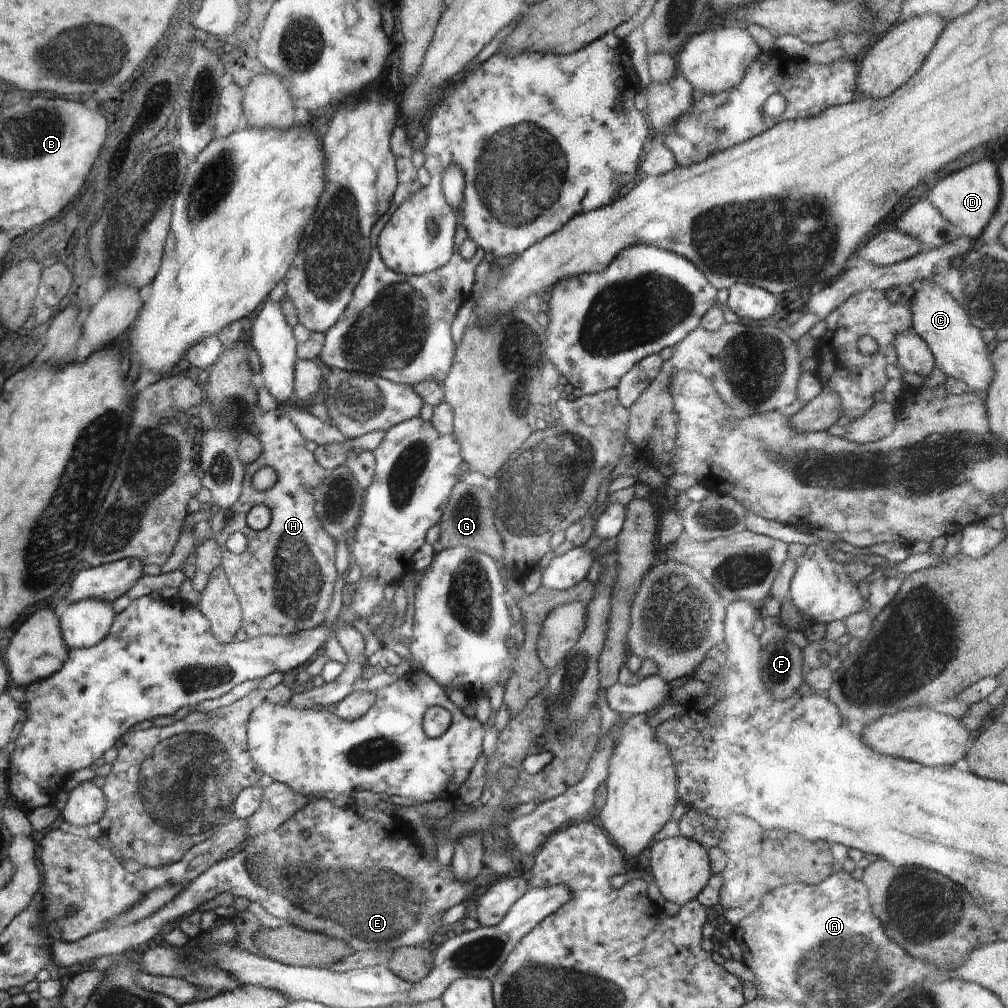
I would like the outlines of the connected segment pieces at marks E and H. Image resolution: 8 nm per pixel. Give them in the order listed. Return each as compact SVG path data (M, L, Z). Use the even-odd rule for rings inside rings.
M319 797L315 801L306 803L296 814L293 814L286 822L283 822L281 825L278 825L272 831L266 831L257 837L254 837L248 840L242 847L240 847L235 852L229 854L224 859L220 859L216 864L213 864L210 868L207 868L200 876L197 876L192 882L189 882L185 889L171 902L168 903L164 908L161 908L158 912L155 912L152 916L145 918L142 922L137 922L131 924L125 929L118 927L110 926L105 929L97 930L80 940L74 942L66 941L53 941L49 943L49 950L52 953L53 963L58 967L62 968L62 971L65 971L65 968L69 966L86 966L92 964L94 960L100 958L101 956L110 956L114 960L121 959L121 954L128 947L138 948L140 945L150 942L156 934L158 934L165 924L168 922L173 922L176 918L182 917L186 912L192 912L198 910L201 904L211 901L217 894L220 893L230 893L235 897L244 896L248 898L250 902L256 902L260 904L270 916L276 916L276 918L282 918L285 920L288 925L294 925L299 929L304 929L307 931L314 931L315 933L322 933L328 935L329 937L336 937L337 939L342 939L346 946L349 946L352 951L393 951L398 947L407 947L407 946L416 946L421 945L428 938L432 938L432 935L435 932L443 932L442 927L446 926L442 924L442 916L452 906L456 904L467 904L469 901L474 901L478 896L486 892L488 886L494 882L494 879L491 879L492 871L490 867L485 865L481 868L481 871L476 875L476 878L473 878L470 882L466 879L459 879L457 874L453 874L453 866L449 864L441 864L436 855L427 855L424 851L424 848L420 846L419 839L414 835L413 831L408 830L408 823L402 818L395 815L387 815L381 811L370 810L367 808L358 808L356 805L351 802L331 802L326 797ZM378 826L390 826L388 832L384 832L384 838L382 838L382 832L380 832L380 840L376 836L376 828ZM372 842L380 842L382 846L380 848L374 848L372 850Z
M256 405L253 410L251 432L260 439L263 448L262 454L254 462L245 465L246 476L240 496L229 508L224 529L215 539L221 552L220 566L227 574L227 579L238 597L243 612L241 628L246 631L248 638L253 639L262 635L288 636L323 624L328 606L332 602L334 582L339 578L334 566L337 544L321 525L314 508L314 495L305 487L320 486L328 471L320 466L315 454L306 449L305 438L284 410L277 408L264 411ZM264 466L274 468L277 479L268 490L258 490L250 481L252 476ZM261 503L270 508L271 522L265 529L255 531L246 523L246 516L253 506ZM238 531L248 538L248 550L242 554L235 554L226 547L228 536Z

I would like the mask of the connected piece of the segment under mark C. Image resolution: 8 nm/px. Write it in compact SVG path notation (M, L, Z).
M918 282L909 292L911 300L911 328L929 346L938 366L947 377L962 380L970 389L981 392L987 390L992 380L990 348L981 336L981 330L974 326L956 299L940 285Z

